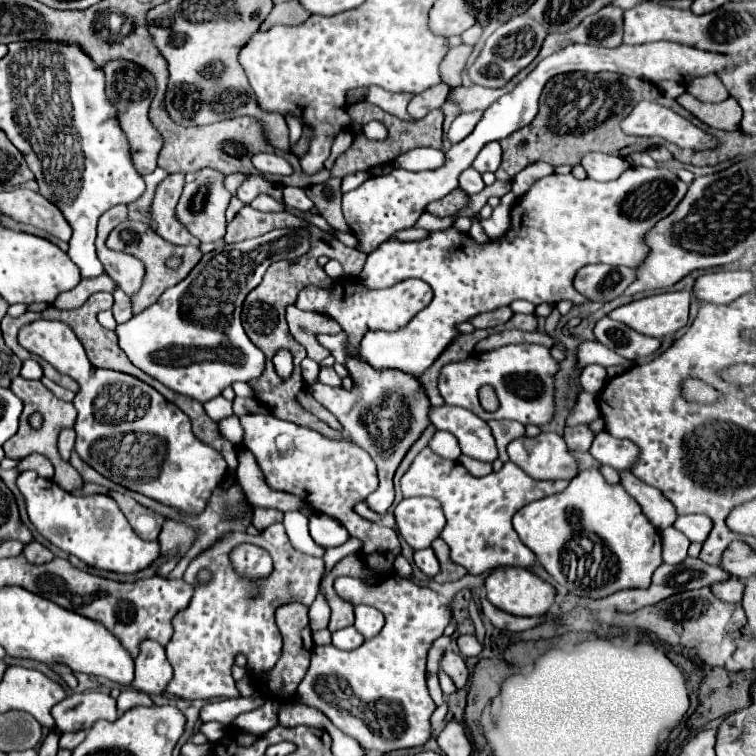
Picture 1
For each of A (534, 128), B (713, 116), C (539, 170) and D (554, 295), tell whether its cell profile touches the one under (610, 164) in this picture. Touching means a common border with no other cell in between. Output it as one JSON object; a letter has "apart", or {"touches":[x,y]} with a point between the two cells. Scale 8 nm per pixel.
{"A":{"touches":[602,152]},"B":"apart","C":"apart","D":{"touches":[608,180]}}

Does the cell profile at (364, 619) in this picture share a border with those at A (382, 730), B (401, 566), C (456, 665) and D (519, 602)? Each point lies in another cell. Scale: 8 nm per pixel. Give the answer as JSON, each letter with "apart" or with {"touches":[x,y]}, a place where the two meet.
{"A":{"touches":[377,610]},"B":"apart","C":"apart","D":"apart"}

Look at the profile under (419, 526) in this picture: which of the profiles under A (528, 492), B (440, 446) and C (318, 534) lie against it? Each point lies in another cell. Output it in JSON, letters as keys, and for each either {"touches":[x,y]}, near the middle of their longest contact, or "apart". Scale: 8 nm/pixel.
{"A":{"touches":[440,505]},"B":"apart","C":"apart"}

